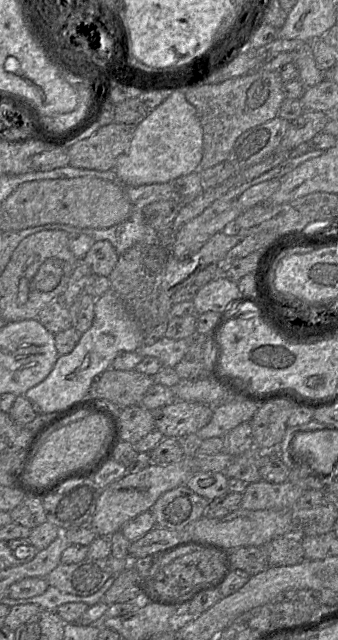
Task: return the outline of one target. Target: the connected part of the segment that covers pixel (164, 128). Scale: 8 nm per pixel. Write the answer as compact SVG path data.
M178 90L133 127L129 146L118 157L114 170L124 186L168 183L197 172L202 155L203 130L196 109Z

